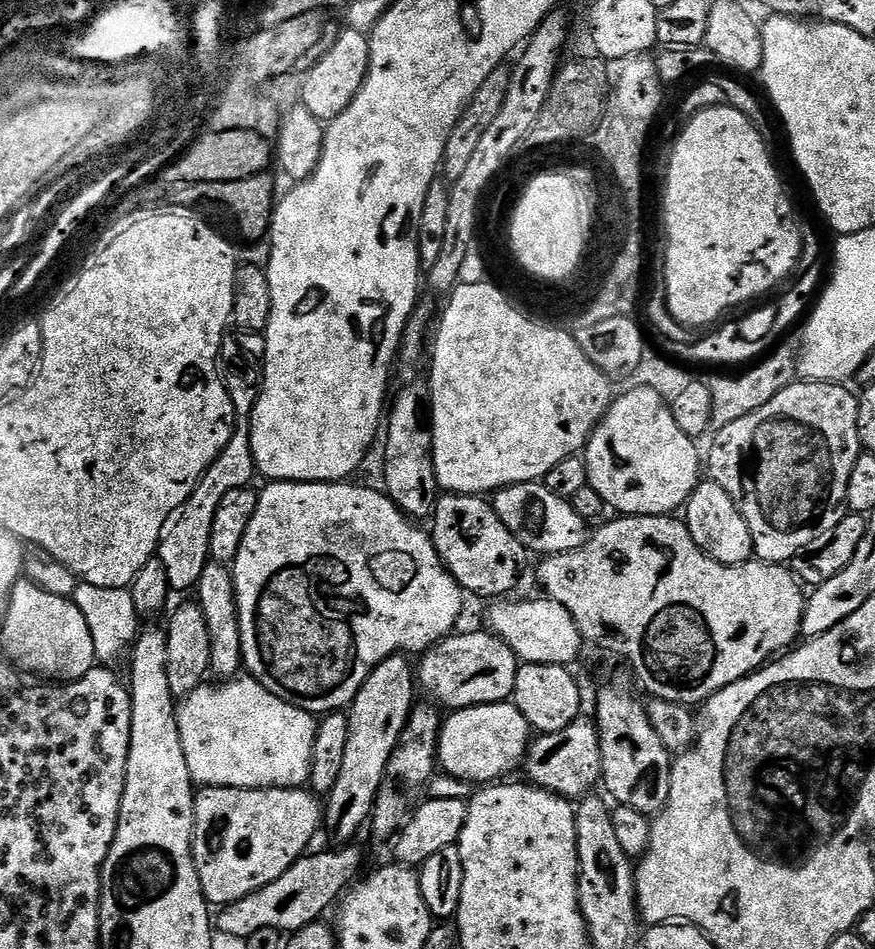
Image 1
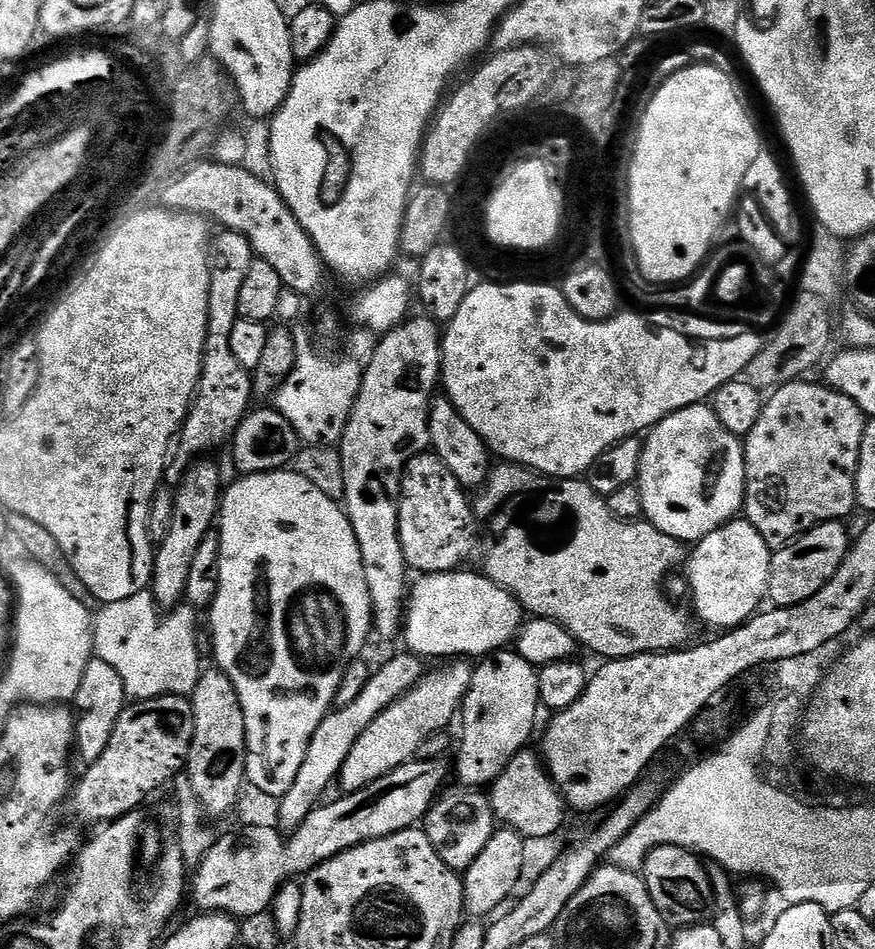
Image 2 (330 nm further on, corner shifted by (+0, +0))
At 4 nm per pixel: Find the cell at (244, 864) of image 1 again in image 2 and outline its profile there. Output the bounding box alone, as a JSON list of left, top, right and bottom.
[338,662,474,793]

